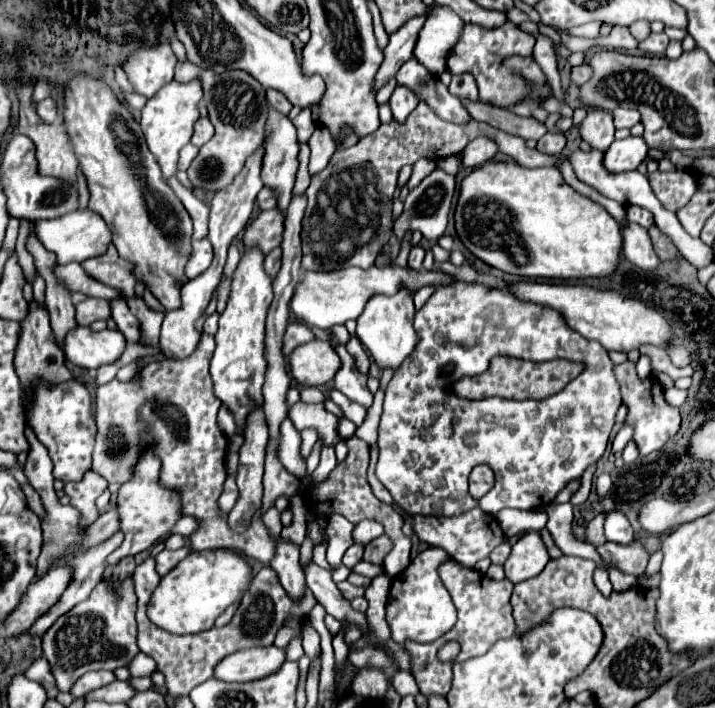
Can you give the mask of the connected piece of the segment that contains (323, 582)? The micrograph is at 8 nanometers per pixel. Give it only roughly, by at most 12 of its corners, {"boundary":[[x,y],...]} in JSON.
{"boundary":[[314,560],[304,566],[308,590],[338,620],[360,624],[366,616],[350,608],[328,570]]}

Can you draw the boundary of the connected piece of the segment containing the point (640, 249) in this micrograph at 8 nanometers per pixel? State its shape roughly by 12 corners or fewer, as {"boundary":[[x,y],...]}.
{"boundary":[[624,226],[624,254],[642,268],[654,270],[658,256],[648,228]]}

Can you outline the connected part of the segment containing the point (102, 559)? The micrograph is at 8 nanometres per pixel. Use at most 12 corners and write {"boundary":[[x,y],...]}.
{"boundary":[[122,532],[72,560],[74,580],[28,636],[42,636],[100,582]]}

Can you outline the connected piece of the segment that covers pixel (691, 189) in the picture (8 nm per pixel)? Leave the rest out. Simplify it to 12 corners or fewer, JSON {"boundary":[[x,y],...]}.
{"boundary":[[692,170],[648,174],[666,210],[682,208],[696,192]]}

